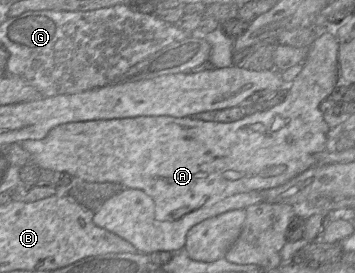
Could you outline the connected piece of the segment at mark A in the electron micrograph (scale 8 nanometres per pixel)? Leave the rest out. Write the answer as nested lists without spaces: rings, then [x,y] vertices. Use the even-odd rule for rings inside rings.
[[[322,30],[314,43],[308,48],[304,66],[296,78],[286,86],[286,97],[282,103],[268,110],[247,115],[244,118],[229,122],[214,122],[198,120],[191,117],[177,118],[172,116],[139,116],[134,118],[93,120],[83,122],[72,122],[59,125],[53,128],[42,140],[25,140],[21,146],[32,156],[32,162],[43,169],[50,169],[65,172],[71,175],[74,180],[88,182],[112,182],[121,185],[123,188],[139,189],[156,205],[156,214],[159,220],[173,221],[184,215],[198,210],[204,206],[214,204],[226,197],[237,193],[249,191],[263,191],[280,186],[295,176],[301,174],[310,167],[318,164],[318,154],[330,147],[331,128],[324,120],[324,114],[319,105],[328,99],[338,84],[338,51],[339,42],[333,30]]]

